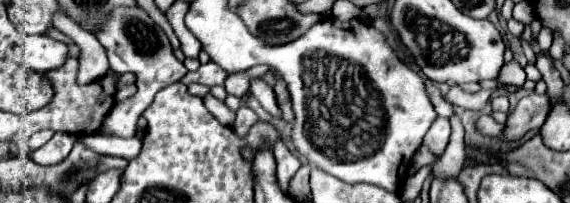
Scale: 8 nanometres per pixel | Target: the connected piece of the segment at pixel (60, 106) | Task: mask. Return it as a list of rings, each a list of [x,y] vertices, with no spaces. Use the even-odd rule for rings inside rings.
[[[67,60],[61,68],[45,72],[45,76],[51,80],[51,86],[53,86],[53,98],[41,110],[31,112],[31,130],[33,132],[53,130],[53,132],[85,136],[85,134],[95,134],[95,132],[103,130],[103,120],[109,114],[109,110],[115,106],[119,74],[105,74],[103,78],[99,78],[87,86],[77,86],[75,74],[77,74],[75,60]]]

